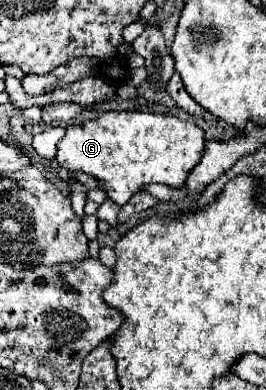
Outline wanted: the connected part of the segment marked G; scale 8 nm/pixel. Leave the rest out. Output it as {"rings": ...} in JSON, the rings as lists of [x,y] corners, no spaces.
{"rings":[[[99,111],[99,117],[83,125],[69,125],[65,137],[57,145],[57,161],[69,171],[85,171],[105,185],[109,199],[125,205],[133,193],[147,183],[165,183],[183,187],[187,173],[199,163],[205,147],[205,131],[193,121],[183,121],[173,113],[143,113],[143,111]]]}

